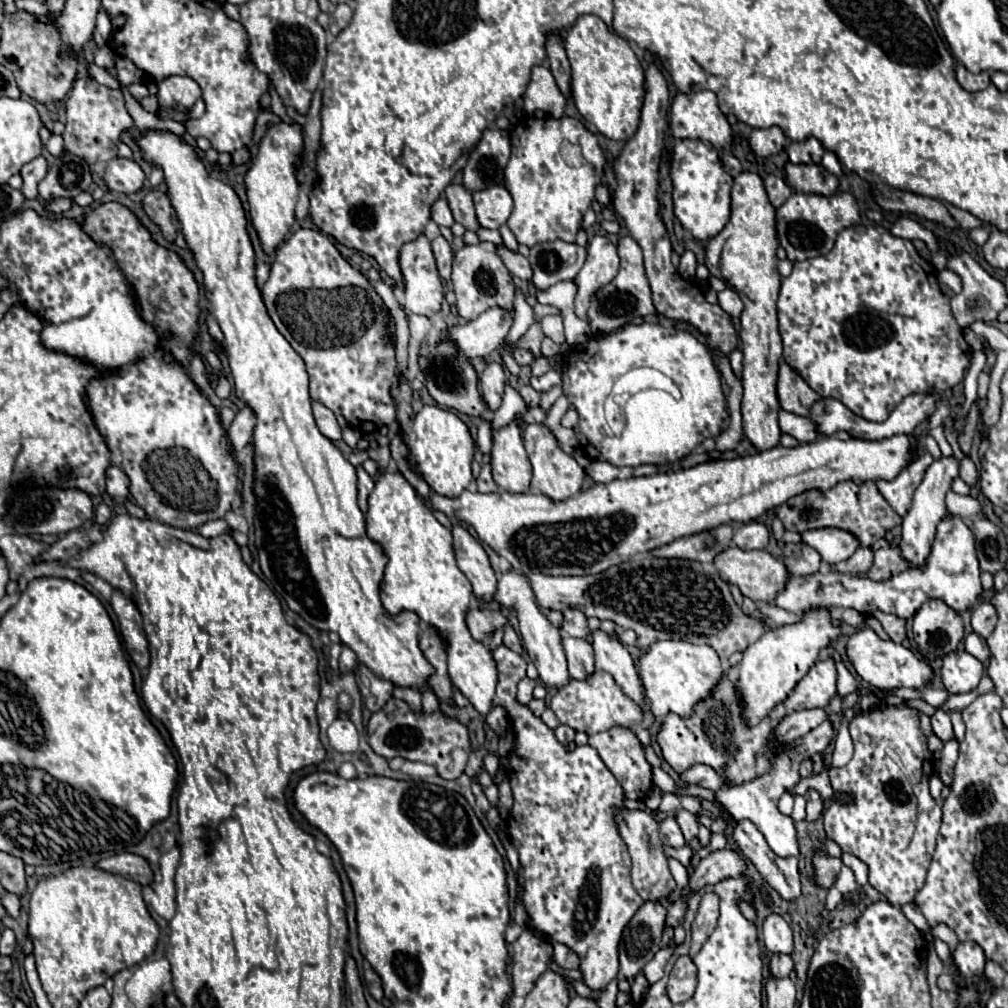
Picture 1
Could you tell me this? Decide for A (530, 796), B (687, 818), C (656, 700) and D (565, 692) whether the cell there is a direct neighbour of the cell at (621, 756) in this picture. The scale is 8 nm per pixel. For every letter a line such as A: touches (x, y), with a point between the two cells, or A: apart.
A: touches (608, 769)
B: apart
C: apart
D: touches (609, 729)

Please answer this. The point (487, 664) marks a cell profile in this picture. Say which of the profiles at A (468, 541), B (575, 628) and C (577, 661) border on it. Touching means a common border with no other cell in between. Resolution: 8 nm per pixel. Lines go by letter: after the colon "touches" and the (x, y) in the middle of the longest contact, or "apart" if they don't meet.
A: touches (459, 567)
B: apart
C: apart

